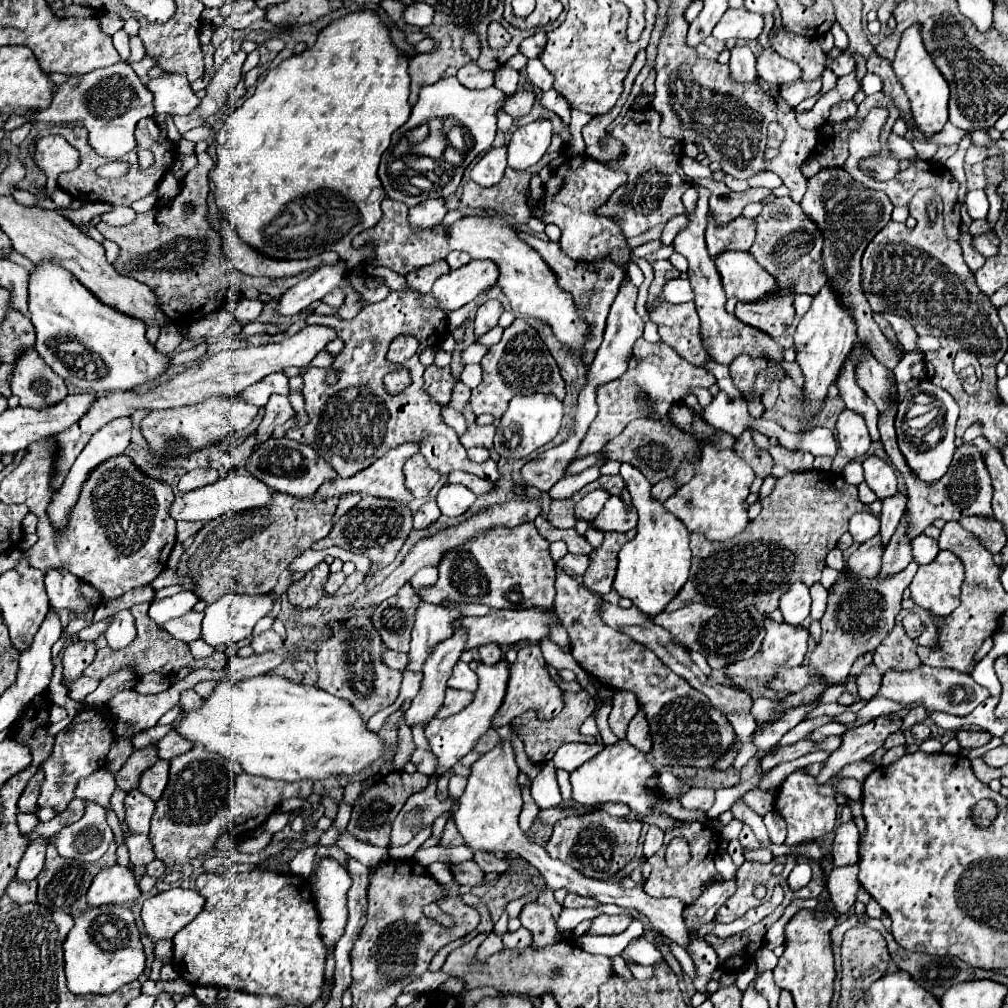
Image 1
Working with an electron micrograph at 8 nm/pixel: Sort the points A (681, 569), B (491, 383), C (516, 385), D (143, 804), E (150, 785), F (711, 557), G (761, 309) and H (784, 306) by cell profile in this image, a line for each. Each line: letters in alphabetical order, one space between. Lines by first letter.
A
B C
D
E
F
G H

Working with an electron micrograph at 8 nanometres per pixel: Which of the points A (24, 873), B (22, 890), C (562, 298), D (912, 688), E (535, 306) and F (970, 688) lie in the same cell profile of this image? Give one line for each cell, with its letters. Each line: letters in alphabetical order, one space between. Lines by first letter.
A
B
C E
D F

